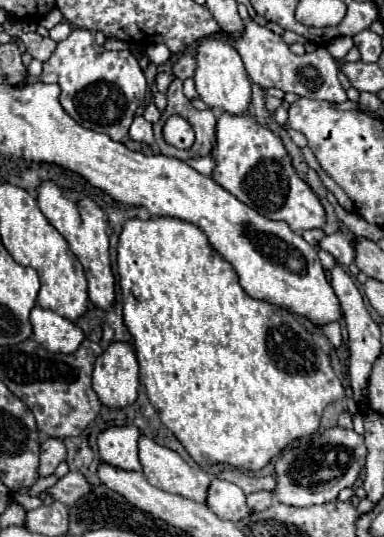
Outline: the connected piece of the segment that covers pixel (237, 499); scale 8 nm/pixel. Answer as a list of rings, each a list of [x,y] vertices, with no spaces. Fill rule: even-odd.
[[[212,477],[212,483],[208,487],[206,505],[220,519],[226,519],[226,521],[240,521],[250,513],[246,507],[244,491],[238,485],[218,479],[218,477]]]

